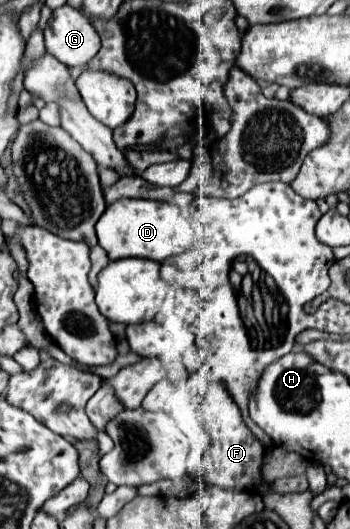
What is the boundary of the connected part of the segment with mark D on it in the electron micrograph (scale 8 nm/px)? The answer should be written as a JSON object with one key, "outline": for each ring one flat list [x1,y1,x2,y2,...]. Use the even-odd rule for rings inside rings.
{"outline":[[118,199,108,205,96,223,96,233,100,247,106,249,112,261,124,257,144,257,160,263,166,257,188,251,194,241,192,223,176,205,150,199]]}

